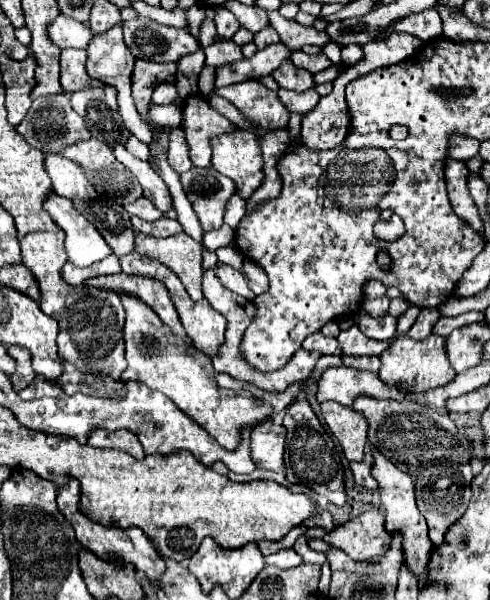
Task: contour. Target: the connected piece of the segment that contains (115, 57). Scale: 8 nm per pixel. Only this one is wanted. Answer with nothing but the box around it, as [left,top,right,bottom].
[87,25,153,143]

